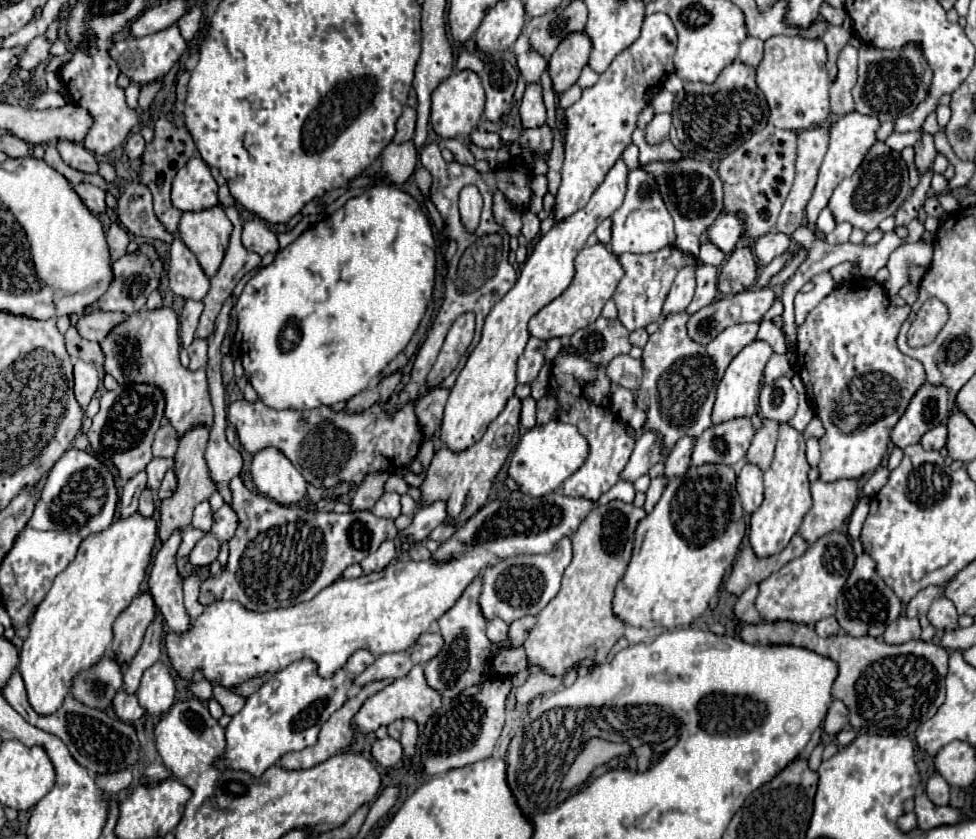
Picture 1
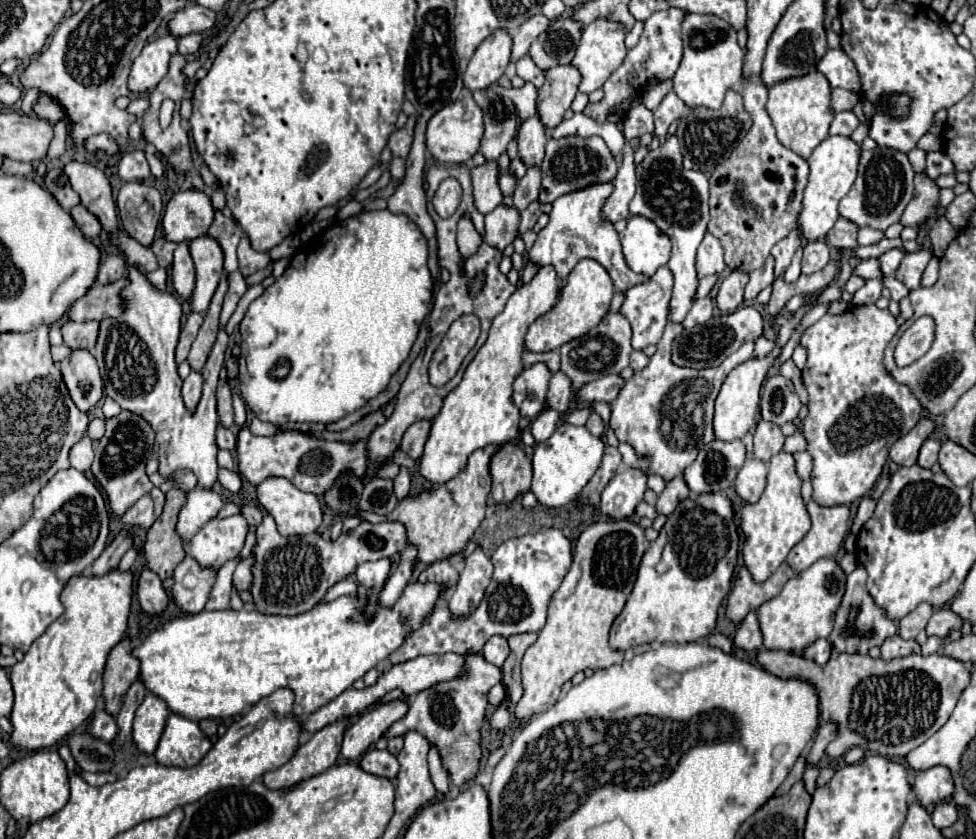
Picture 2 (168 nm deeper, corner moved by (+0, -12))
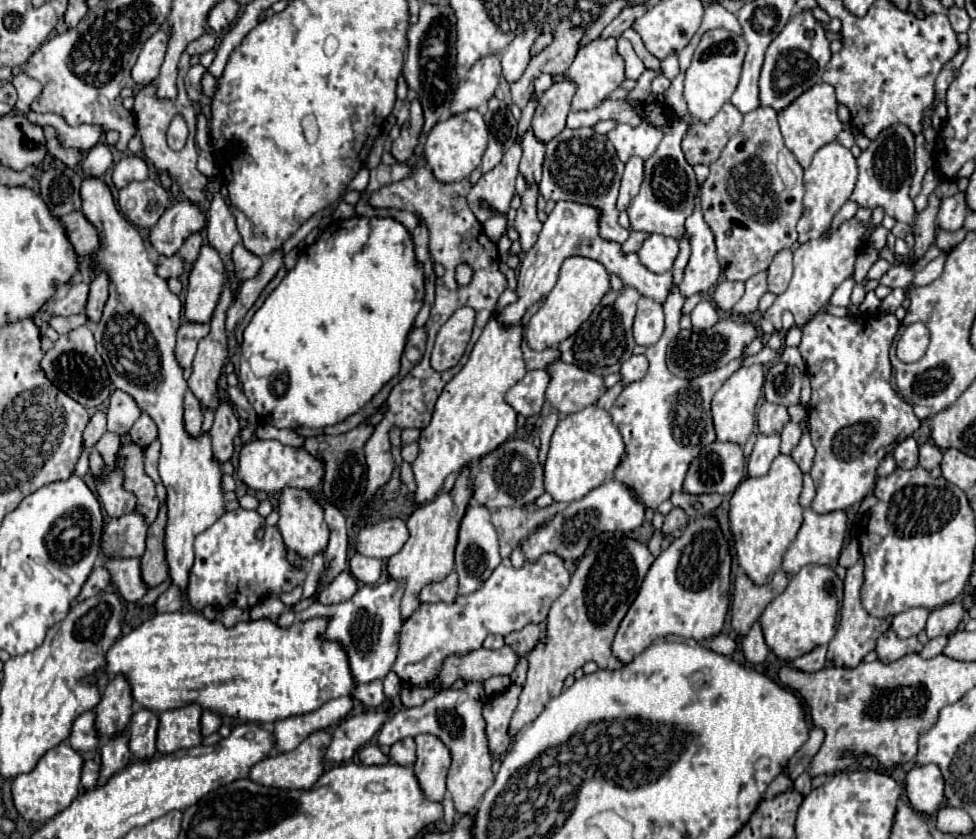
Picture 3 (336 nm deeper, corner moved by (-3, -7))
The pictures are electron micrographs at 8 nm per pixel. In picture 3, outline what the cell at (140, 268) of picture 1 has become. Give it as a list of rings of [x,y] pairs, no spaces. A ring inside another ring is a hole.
[[[76,283],[74,287],[70,287],[70,291],[66,291],[64,297],[58,297],[50,309],[52,315],[76,315],[82,311],[82,307],[86,305],[88,299],[88,285],[86,283]]]

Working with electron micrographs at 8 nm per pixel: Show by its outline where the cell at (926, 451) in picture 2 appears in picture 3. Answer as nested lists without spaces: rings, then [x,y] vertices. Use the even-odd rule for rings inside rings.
[[[924,443],[920,447],[920,465],[926,471],[932,471],[934,467],[938,467],[942,461],[942,451],[938,447],[934,447],[934,443]]]

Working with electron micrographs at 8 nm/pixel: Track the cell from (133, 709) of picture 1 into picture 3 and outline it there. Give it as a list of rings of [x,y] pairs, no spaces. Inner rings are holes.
[[[94,711],[82,713],[72,723],[72,731],[70,731],[70,739],[68,741],[80,753],[86,753],[86,751],[96,749],[100,737],[96,735],[96,729],[94,729]]]

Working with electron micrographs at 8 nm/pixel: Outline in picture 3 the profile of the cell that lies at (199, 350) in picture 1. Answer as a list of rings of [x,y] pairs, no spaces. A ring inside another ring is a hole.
[[[186,391],[186,399],[184,399],[184,429],[190,437],[198,437],[200,435],[200,427],[202,427],[202,407],[198,403],[198,399]]]

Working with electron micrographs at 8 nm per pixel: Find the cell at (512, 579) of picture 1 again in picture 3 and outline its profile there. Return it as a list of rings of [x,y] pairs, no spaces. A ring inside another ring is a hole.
[[[542,555],[538,563],[514,569],[510,559],[502,559],[492,577],[474,595],[458,597],[456,603],[424,603],[402,625],[402,639],[394,673],[408,685],[430,685],[436,681],[444,659],[468,655],[482,647],[488,635],[508,635],[528,623],[544,623],[552,603],[566,591],[570,573],[558,555]]]

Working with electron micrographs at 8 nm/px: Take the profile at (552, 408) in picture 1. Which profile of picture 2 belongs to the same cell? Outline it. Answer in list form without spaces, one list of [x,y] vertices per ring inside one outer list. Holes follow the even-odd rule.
[[[619,312],[617,314],[607,314],[601,320],[601,324],[595,326],[591,332],[563,344],[561,346],[561,372],[567,374],[567,378],[571,380],[573,396],[571,396],[569,408],[565,412],[561,412],[561,420],[559,420],[557,426],[561,426],[567,420],[567,416],[579,406],[579,400],[575,400],[575,394],[589,382],[595,382],[595,380],[599,380],[603,376],[609,376],[609,374],[619,374],[625,366],[629,366],[631,352],[633,352],[633,348],[631,348],[631,328],[629,328],[625,316],[621,316]]]

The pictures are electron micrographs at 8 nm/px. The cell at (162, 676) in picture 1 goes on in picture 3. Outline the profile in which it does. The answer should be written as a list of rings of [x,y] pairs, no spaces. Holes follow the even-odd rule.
[[[140,709],[132,715],[128,725],[128,747],[130,753],[140,759],[152,759],[156,755],[156,731],[158,731],[158,715],[148,709]]]

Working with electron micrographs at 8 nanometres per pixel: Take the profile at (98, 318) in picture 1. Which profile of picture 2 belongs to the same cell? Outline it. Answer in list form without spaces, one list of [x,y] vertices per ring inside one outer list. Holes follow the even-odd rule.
[[[67,322],[63,328],[63,340],[69,348],[73,350],[95,350],[95,342],[97,342],[97,334],[99,334],[99,324],[97,322]]]

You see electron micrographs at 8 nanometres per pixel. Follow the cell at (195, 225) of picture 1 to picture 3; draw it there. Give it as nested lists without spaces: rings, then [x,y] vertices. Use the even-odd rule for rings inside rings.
[[[204,245],[188,277],[188,293],[184,305],[186,321],[210,323],[222,287],[224,287],[224,263],[214,247]]]

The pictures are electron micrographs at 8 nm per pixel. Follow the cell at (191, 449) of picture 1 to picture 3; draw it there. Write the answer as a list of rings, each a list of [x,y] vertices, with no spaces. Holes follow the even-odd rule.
[[[160,507],[156,521],[148,527],[146,553],[140,559],[142,581],[146,583],[148,589],[168,579],[168,567],[166,567],[166,555],[164,555],[164,527],[166,527],[166,507]]]

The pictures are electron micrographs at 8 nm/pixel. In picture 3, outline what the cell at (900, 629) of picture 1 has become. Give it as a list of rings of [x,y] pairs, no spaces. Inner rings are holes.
[[[888,629],[876,641],[876,653],[878,653],[878,659],[882,663],[894,663],[894,661],[898,661],[900,657],[904,657],[908,653],[920,653],[920,651],[922,651],[922,645],[920,645],[920,641],[916,637],[898,639],[892,629]]]

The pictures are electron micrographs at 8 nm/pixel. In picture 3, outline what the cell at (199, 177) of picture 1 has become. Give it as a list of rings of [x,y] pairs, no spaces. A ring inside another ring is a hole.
[[[182,201],[164,211],[160,221],[150,231],[152,247],[164,255],[172,257],[182,247],[186,235],[198,233],[206,223],[206,215],[190,201]]]

